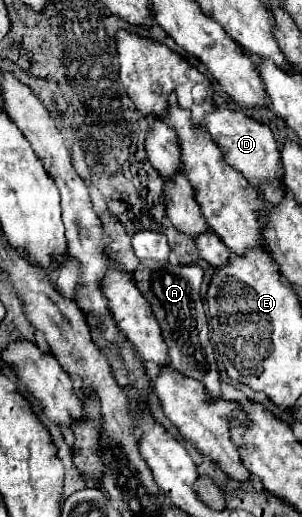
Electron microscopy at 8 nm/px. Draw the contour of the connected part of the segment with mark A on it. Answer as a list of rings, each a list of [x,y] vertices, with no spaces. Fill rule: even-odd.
[[[147,259],[135,267],[131,279],[135,281],[141,295],[151,303],[151,309],[169,345],[169,359],[175,371],[179,371],[185,377],[201,381],[211,397],[221,397],[215,347],[209,341],[207,315],[201,297],[203,269],[195,263],[171,263],[171,261]]]

